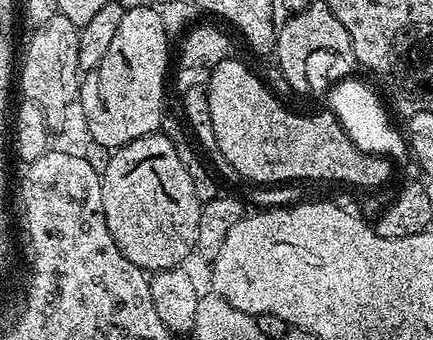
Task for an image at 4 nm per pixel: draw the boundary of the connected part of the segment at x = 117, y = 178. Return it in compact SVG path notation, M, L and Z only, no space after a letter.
M146 134L118 147L102 176L103 203L109 236L125 260L145 272L174 270L197 250L199 207L193 180L166 134Z

